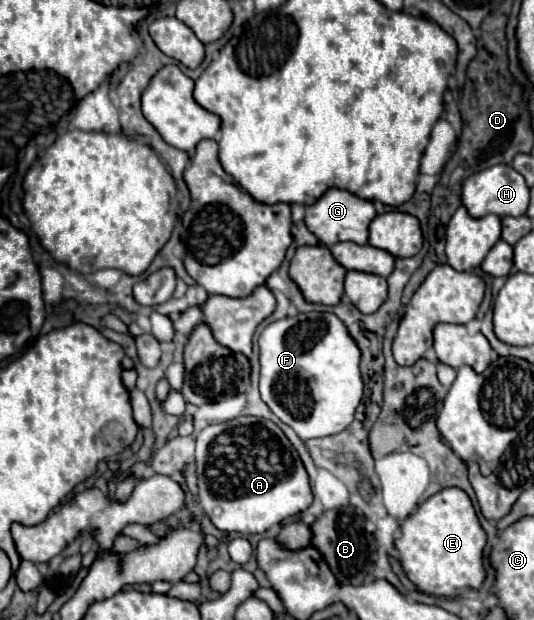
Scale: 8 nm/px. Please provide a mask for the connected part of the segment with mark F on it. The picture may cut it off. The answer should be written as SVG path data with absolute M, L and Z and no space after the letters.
M309 311L299 313L295 317L285 317L281 321L273 321L259 335L259 349L261 349L259 357L261 399L303 441L309 441L313 437L335 435L353 421L355 407L363 395L363 379L359 371L361 351L357 349L357 343L353 341L353 337L349 337L345 323L337 315L327 311Z

